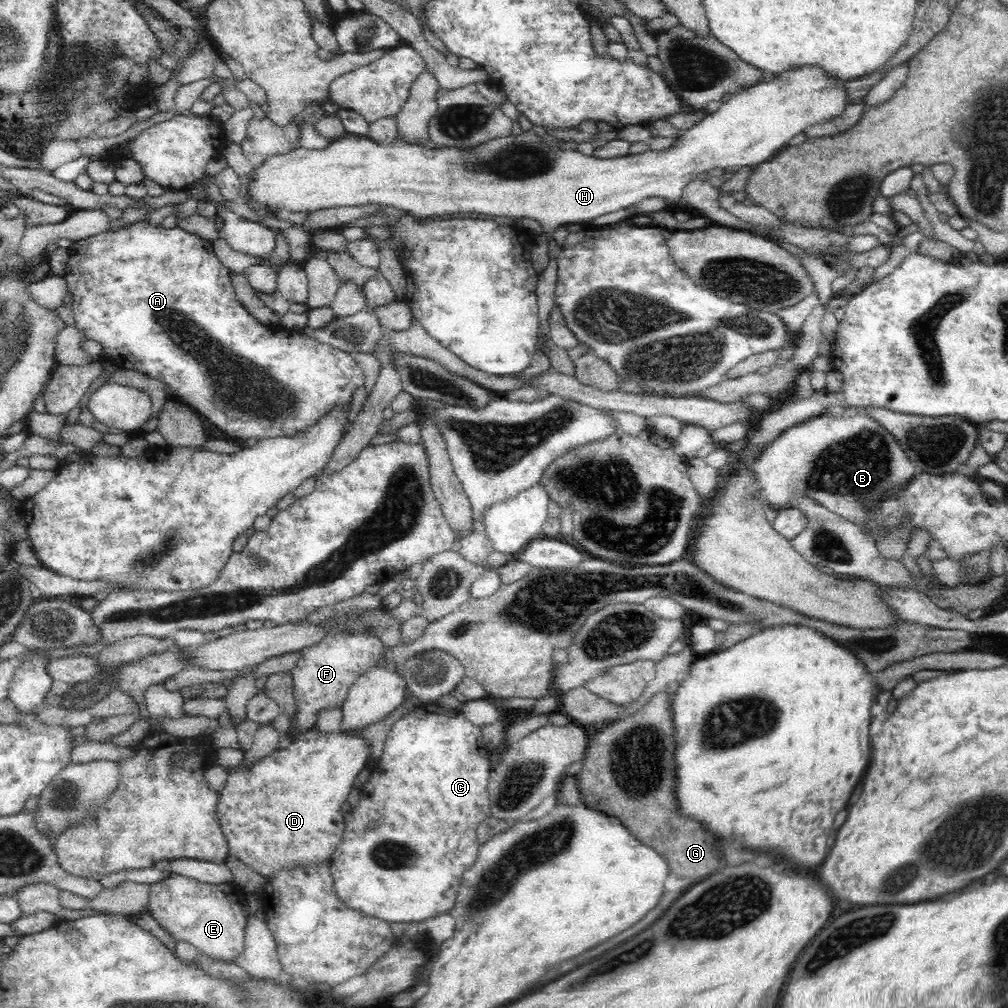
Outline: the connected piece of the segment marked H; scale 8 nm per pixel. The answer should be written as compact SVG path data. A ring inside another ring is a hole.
M792 65L782 72L771 75L770 78L764 78L764 80L756 81L754 84L741 89L734 93L727 101L723 101L723 104L716 110L716 112L709 114L706 118L703 118L696 126L692 126L687 131L681 133L676 139L674 144L664 151L646 151L637 155L628 154L621 157L596 157L593 154L583 153L579 149L570 149L570 147L564 147L557 142L546 142L544 138L540 138L538 134L534 134L532 131L523 132L514 136L514 134L508 133L502 136L492 138L492 140L486 140L474 148L448 148L448 146L442 146L442 148L429 148L423 144L418 143L395 143L392 145L378 143L374 141L370 135L360 136L360 134L350 134L346 132L344 136L332 140L321 149L314 148L294 148L290 149L284 154L277 154L276 156L269 156L254 172L252 172L252 182L250 182L250 195L254 199L258 199L260 203L266 203L268 205L268 212L274 212L274 210L280 210L284 208L289 212L307 212L310 213L313 210L320 210L321 208L332 208L337 206L360 206L368 204L378 204L383 206L394 206L410 213L414 213L416 216L422 218L428 217L443 217L444 214L452 214L455 212L476 212L478 214L492 214L492 216L506 216L519 220L521 218L533 218L538 220L542 225L543 233L540 236L536 236L534 240L534 248L532 248L532 265L534 270L541 274L541 271L546 270L550 256L547 255L548 240L552 236L552 232L558 226L567 225L570 223L581 223L586 224L598 216L604 216L610 212L614 212L620 209L628 208L628 206L634 206L638 204L642 199L646 197L662 197L667 200L667 203L681 204L681 196L683 194L683 186L686 186L687 182L690 182L693 178L701 177L701 174L708 172L714 168L726 169L731 166L754 166L761 162L766 162L772 158L780 149L782 149L787 142L794 138L796 134L804 133L804 130L814 126L814 124L822 124L822 122L830 122L834 118L842 115L844 110L849 106L848 102L848 89L846 89L846 80L838 79L836 75L832 75L830 71L826 71L826 67L822 65Z

